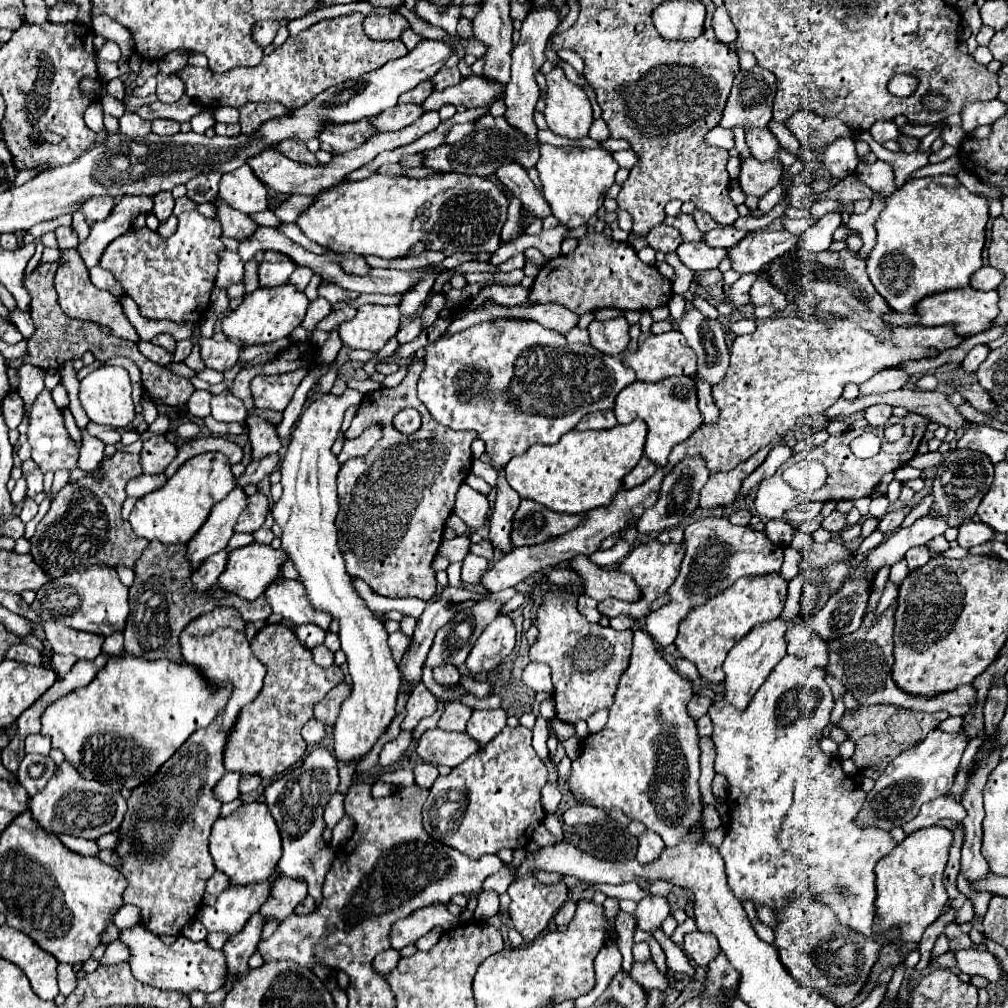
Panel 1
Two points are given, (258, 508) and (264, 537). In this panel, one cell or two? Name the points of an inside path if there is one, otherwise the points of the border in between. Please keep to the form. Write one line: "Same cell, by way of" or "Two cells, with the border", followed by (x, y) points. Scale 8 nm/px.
Two cells, with the border (253, 535), (257, 530), (259, 530), (259, 528), (261, 528), (261, 526), (263, 526), (267, 518), (267, 515), (270, 511)

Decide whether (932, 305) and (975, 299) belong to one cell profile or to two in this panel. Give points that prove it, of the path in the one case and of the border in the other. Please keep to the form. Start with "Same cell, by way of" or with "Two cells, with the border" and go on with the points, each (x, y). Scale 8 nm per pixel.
Same cell, by way of (953, 303)

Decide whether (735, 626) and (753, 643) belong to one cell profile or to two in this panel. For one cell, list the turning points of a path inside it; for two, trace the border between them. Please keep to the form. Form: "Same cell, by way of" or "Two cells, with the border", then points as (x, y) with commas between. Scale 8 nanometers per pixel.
Two cells, with the border (727, 656), (733, 649), (733, 646), (736, 646), (737, 642), (741, 641), (741, 638), (752, 633), (757, 626), (770, 621)

